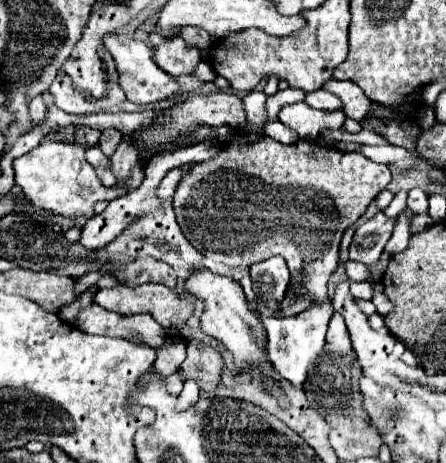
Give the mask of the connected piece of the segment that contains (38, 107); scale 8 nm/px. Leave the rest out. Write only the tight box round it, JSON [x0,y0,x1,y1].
[29,95,45,121]

